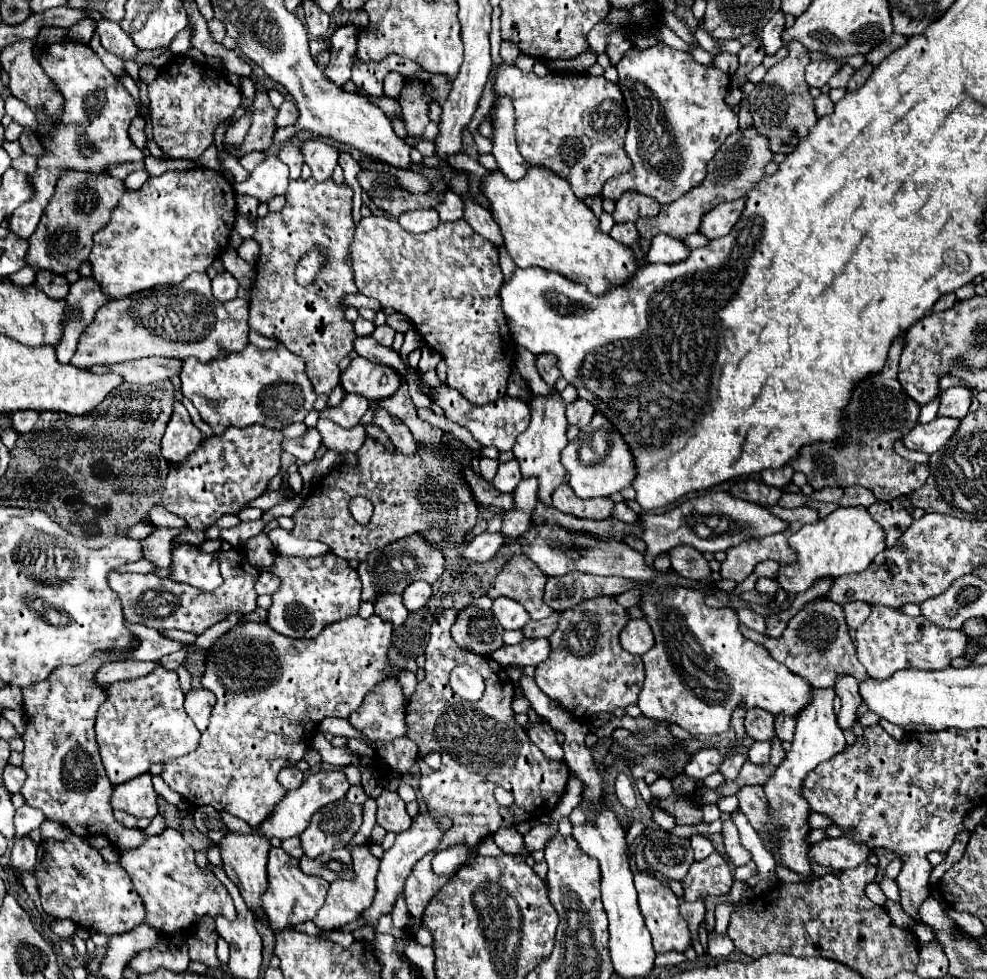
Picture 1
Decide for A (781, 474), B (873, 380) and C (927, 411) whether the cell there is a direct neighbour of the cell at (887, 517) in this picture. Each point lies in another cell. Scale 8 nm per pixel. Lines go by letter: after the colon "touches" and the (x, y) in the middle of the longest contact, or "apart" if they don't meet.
A: apart
B: touches (886, 501)
C: apart

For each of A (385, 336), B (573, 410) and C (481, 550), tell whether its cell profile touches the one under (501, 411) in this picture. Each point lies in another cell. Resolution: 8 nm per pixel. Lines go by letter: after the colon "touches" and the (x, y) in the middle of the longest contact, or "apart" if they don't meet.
A: apart
B: apart
C: apart

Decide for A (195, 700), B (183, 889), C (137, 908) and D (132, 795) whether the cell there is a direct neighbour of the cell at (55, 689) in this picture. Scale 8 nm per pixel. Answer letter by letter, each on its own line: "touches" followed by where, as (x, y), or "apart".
A: apart
B: touches (133, 847)
C: touches (79, 835)
D: touches (110, 798)

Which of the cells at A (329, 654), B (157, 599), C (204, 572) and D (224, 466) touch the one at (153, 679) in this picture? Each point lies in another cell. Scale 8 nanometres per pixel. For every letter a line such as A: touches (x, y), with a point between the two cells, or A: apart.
A: touches (186, 754)
B: apart
C: apart
D: apart

